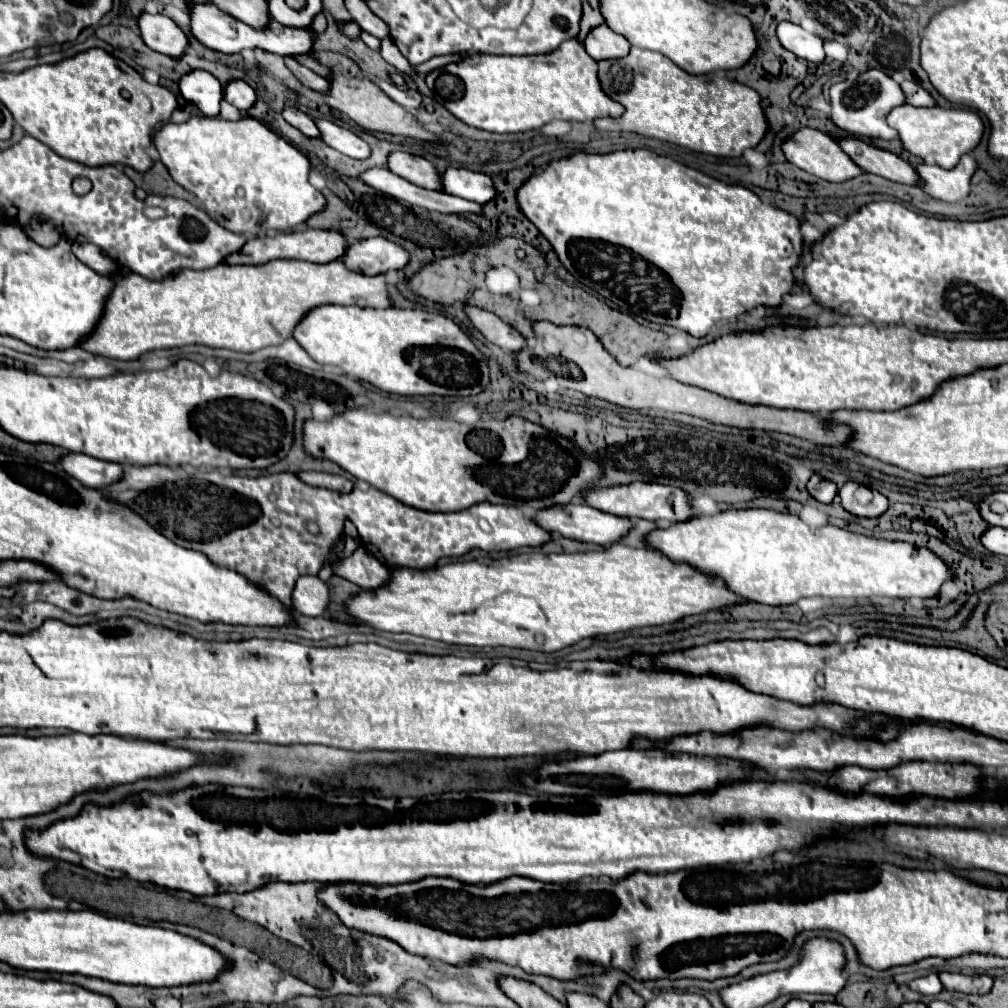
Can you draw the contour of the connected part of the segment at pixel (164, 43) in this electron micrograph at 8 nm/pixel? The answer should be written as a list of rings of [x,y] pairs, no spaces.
[[[144,12],[138,18],[138,26],[146,46],[170,58],[180,58],[190,44],[186,32],[182,32],[182,28],[164,14]]]

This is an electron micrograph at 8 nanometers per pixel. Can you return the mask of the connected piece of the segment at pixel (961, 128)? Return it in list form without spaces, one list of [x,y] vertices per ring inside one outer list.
[[[902,104],[888,114],[886,122],[898,130],[900,142],[906,152],[922,160],[930,158],[946,170],[954,168],[962,154],[968,154],[970,150],[974,150],[984,134],[984,124],[980,116],[964,108],[938,108],[938,106],[916,108],[910,104]]]

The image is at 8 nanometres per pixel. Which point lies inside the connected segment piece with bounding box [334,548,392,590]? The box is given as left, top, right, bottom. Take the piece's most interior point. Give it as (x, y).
(361, 568)

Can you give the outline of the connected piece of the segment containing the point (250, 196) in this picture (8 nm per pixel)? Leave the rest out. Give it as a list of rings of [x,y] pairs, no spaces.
[[[192,116],[184,124],[168,122],[154,136],[154,146],[172,178],[206,202],[212,220],[238,234],[290,232],[326,208],[326,198],[308,182],[310,160],[296,146],[256,118],[228,122]]]

